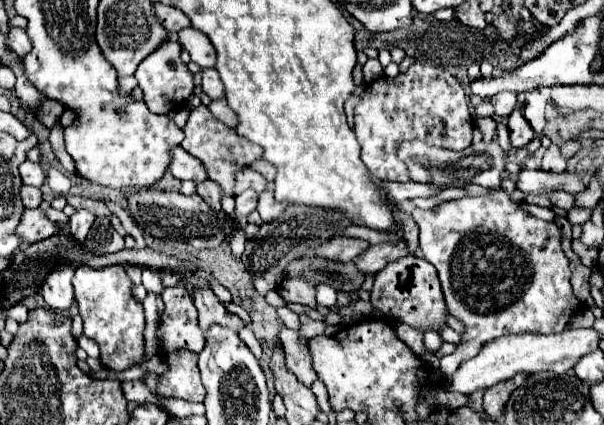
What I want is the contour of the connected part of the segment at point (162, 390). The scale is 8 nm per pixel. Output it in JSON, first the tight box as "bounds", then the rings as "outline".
{"bounds":[157,323,205,403],"outline":[[[157,323],[157,351],[167,363],[167,371],[157,377],[157,395],[165,399],[183,399],[203,403],[205,387],[197,369],[197,353],[189,349],[175,349],[165,353],[161,347],[161,333]]]}

